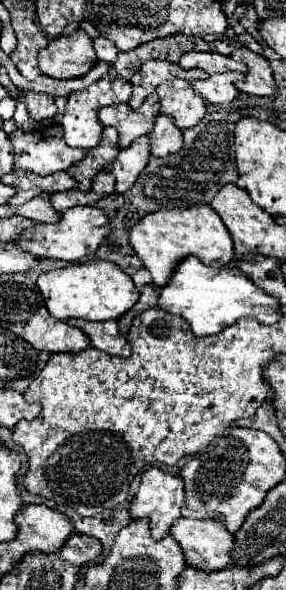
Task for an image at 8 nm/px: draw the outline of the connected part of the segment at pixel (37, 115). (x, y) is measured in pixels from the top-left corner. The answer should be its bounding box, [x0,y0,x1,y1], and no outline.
[26,91,58,119]

